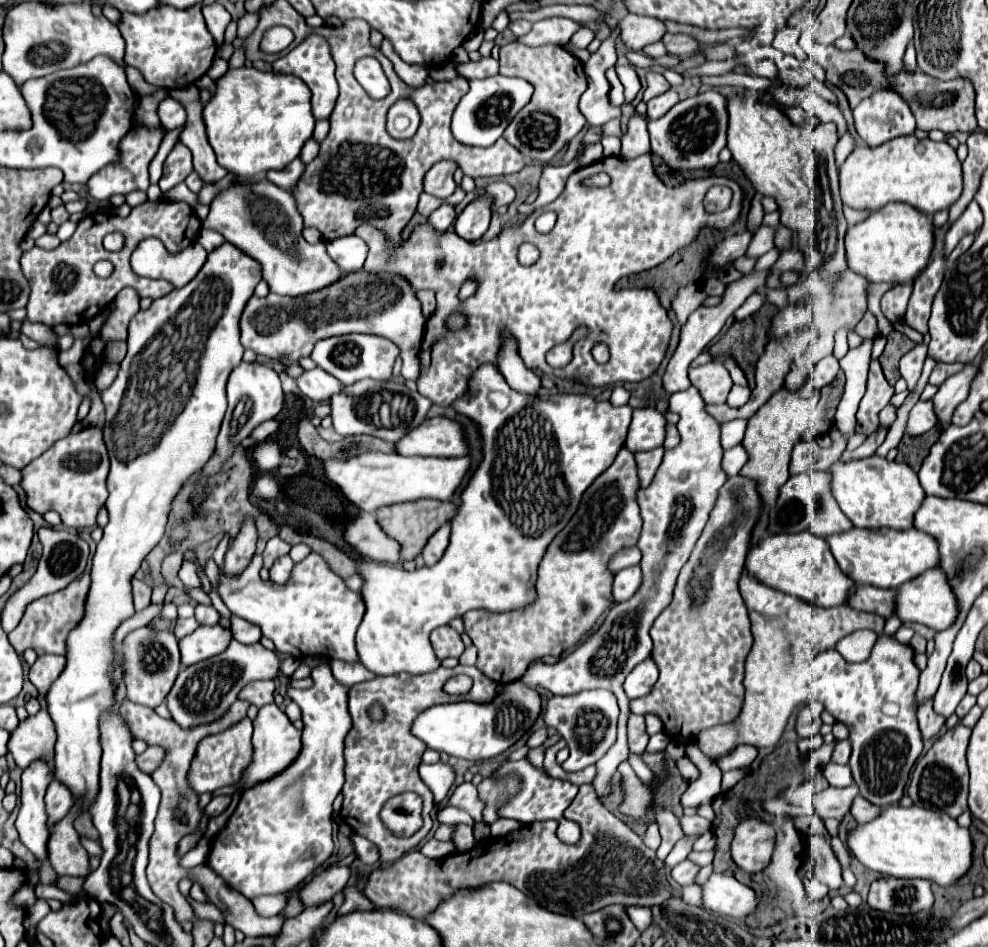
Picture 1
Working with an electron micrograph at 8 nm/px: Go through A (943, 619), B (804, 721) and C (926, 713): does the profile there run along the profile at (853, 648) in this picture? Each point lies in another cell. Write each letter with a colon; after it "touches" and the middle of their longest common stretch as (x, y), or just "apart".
A: apart
B: apart
C: apart

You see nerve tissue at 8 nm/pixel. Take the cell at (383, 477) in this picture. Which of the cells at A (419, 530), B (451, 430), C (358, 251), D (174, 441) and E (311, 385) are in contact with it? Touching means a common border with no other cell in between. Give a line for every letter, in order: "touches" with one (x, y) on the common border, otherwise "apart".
A: touches (410, 501)
B: touches (431, 456)
C: apart
D: apart
E: apart

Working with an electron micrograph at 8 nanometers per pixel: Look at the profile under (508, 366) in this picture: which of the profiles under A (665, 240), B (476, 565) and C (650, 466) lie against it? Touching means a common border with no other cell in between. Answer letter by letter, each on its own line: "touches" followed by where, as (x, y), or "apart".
A: touches (517, 354)
B: touches (512, 387)
C: apart

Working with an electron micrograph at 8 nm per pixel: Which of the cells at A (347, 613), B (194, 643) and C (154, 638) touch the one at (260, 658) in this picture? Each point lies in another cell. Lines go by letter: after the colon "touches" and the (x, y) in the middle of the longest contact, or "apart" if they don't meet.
A: touches (294, 657)
B: touches (209, 657)
C: touches (172, 686)

